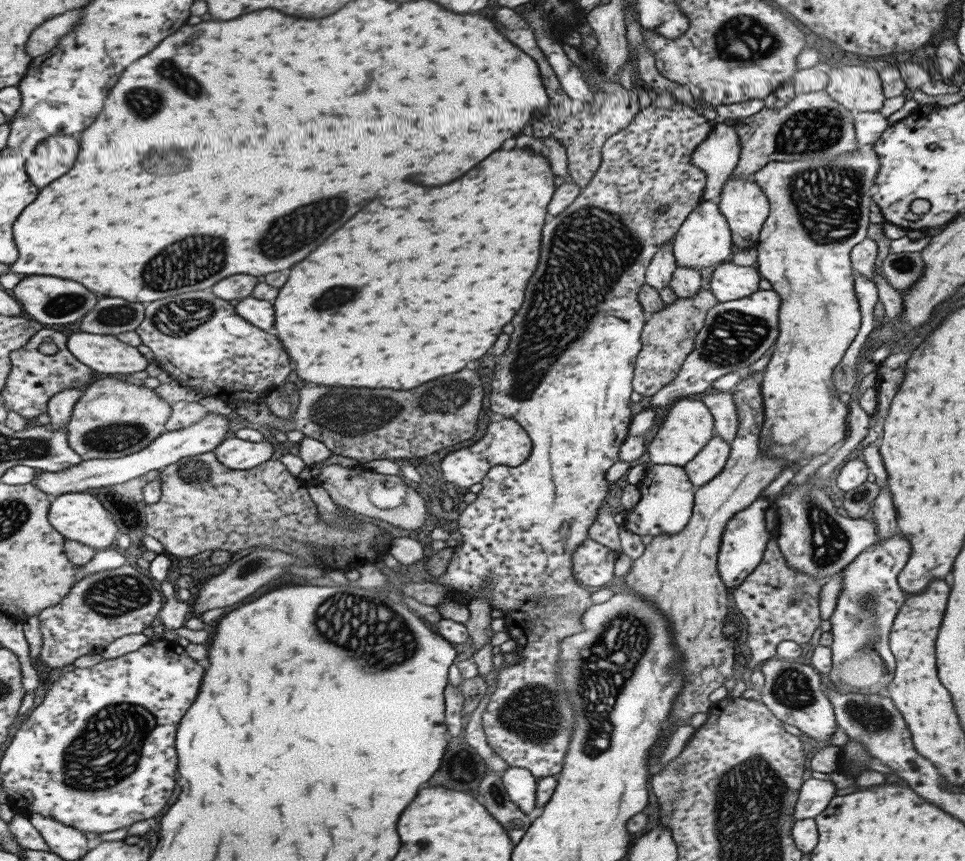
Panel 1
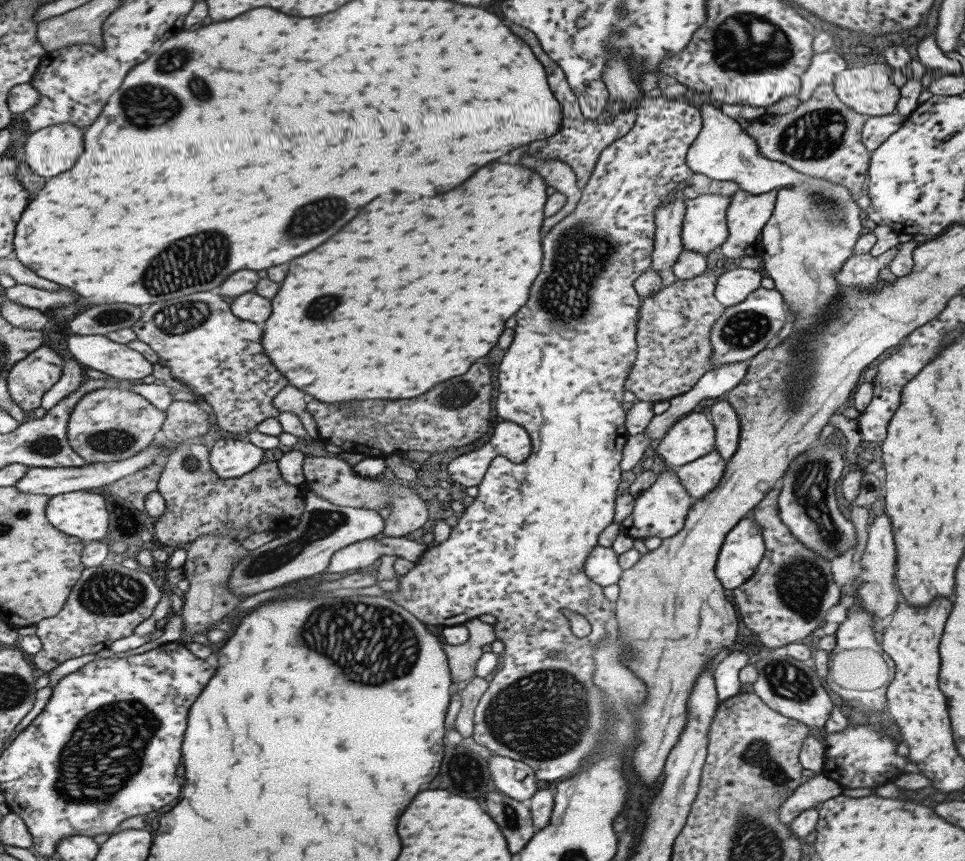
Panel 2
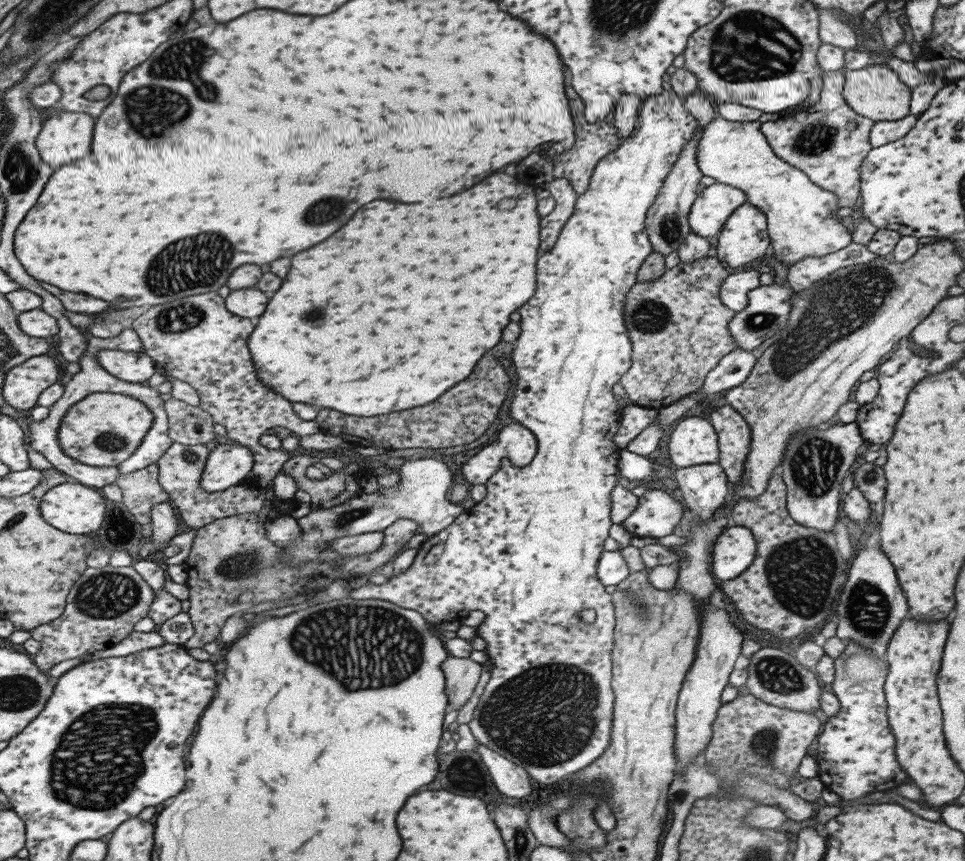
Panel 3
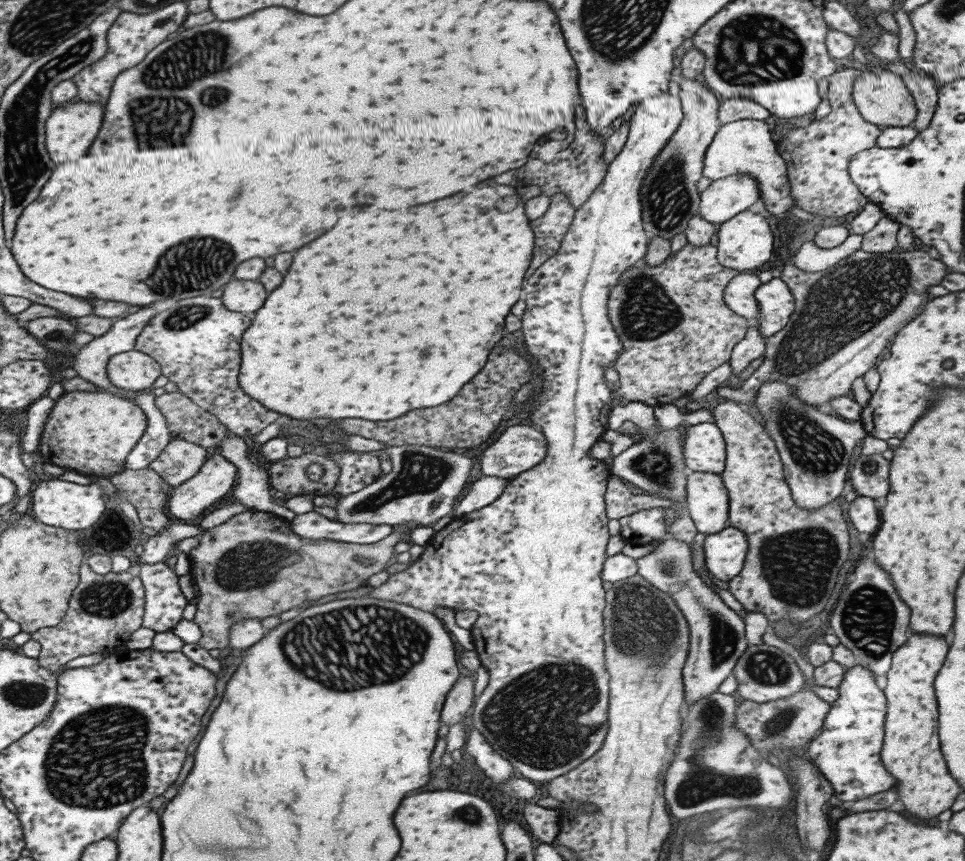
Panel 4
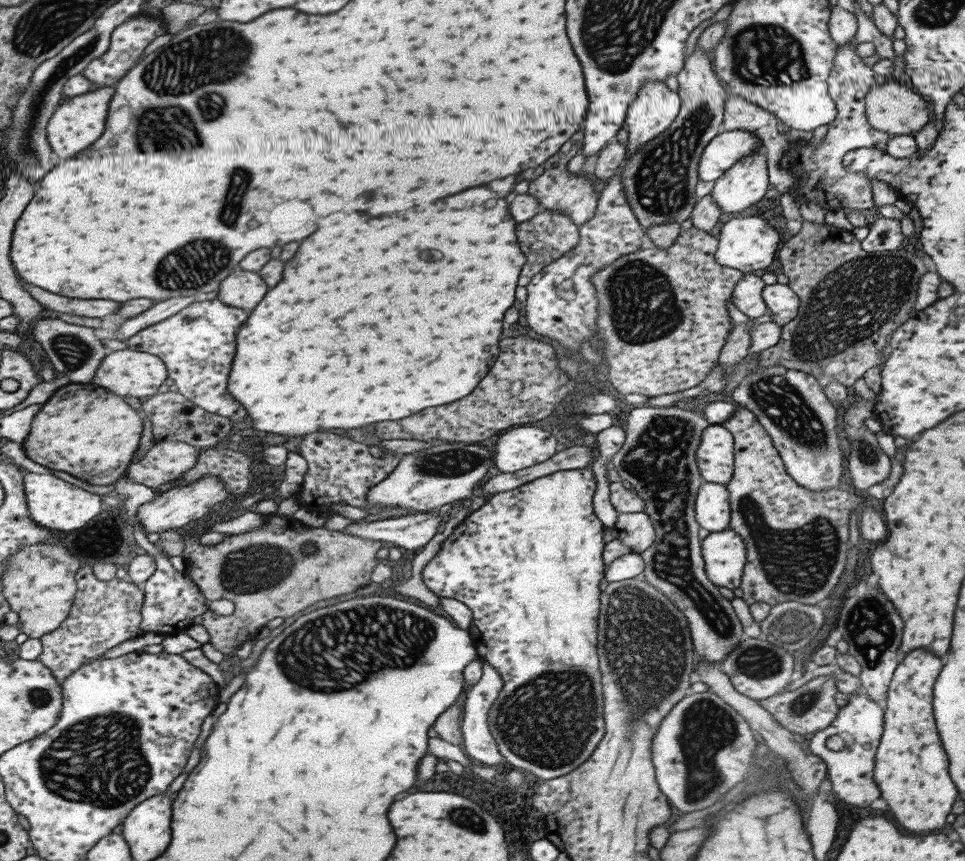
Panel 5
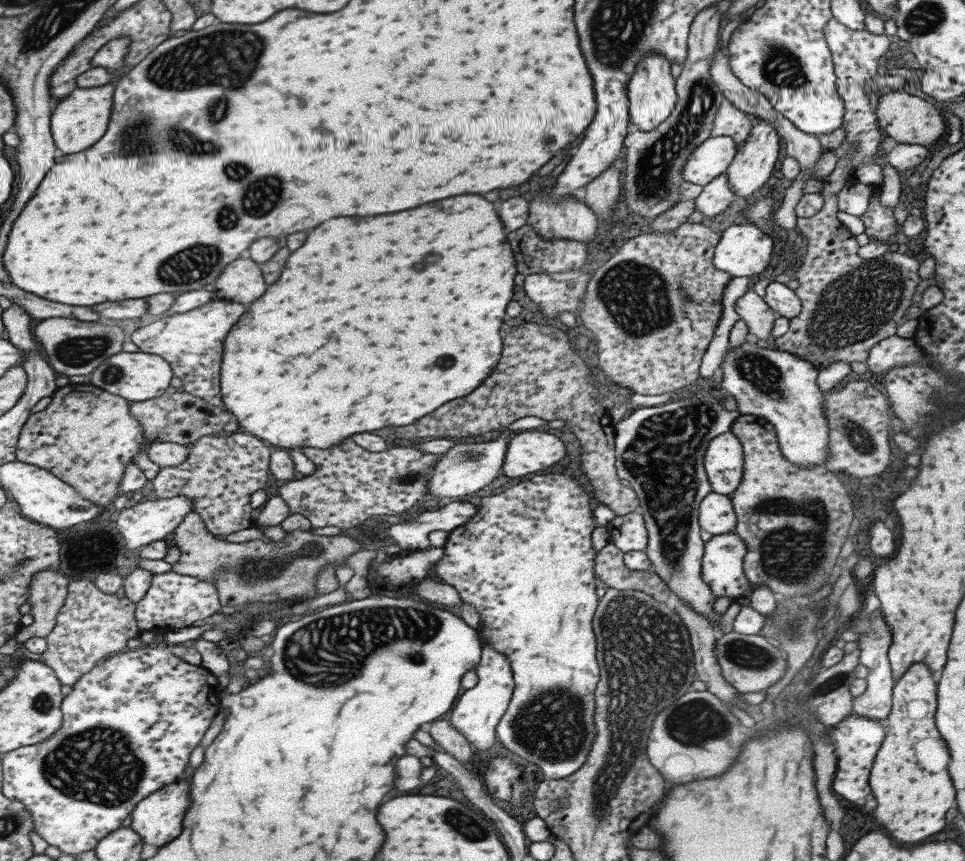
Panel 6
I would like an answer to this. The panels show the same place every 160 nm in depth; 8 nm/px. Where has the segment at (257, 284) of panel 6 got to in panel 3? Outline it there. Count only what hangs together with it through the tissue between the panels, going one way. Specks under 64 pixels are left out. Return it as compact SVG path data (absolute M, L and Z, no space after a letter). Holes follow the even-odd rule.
M240 288L233 290L225 298L225 308L241 318L257 318L265 310L267 296L255 288Z

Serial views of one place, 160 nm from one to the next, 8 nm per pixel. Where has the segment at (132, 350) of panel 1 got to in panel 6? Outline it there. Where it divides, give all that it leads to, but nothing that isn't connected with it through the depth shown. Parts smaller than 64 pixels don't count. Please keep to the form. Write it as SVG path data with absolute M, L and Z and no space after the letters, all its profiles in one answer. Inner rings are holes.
M121 351L98 364L90 372L88 384L107 391L109 394L120 396L129 403L134 403L161 396L169 386L172 376L168 362L156 354Z

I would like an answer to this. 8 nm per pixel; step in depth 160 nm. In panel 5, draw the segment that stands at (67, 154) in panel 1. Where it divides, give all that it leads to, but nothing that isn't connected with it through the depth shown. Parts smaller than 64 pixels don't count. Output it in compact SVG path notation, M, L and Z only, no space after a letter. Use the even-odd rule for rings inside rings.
M114 84L91 88L83 94L68 98L51 113L46 126L46 139L50 149L59 158L73 158L77 152L93 144L101 136L113 89Z

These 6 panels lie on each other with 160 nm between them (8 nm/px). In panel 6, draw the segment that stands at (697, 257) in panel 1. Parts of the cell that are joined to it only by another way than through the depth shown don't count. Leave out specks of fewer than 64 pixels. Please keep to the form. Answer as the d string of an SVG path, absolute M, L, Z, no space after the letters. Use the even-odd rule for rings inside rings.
M759 121L751 127L750 135L737 146L733 160L724 172L727 177L727 184L736 197L743 197L750 200L751 194L757 192L763 183L771 176L771 169L777 162L779 154L779 137L770 122Z

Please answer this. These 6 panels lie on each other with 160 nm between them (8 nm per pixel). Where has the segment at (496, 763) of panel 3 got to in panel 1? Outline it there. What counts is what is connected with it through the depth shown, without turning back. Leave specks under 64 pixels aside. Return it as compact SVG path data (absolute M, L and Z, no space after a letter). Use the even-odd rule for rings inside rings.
M509 766L501 772L501 780L509 800L521 812L533 815L535 804L535 777L524 768Z

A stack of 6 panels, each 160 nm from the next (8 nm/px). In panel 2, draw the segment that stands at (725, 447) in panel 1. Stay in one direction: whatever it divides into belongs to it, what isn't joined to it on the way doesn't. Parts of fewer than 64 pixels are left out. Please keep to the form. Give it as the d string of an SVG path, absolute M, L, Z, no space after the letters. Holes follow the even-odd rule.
M717 452L705 454L694 462L675 469L675 476L681 488L686 491L692 500L700 499L710 493L725 472L726 462L723 461Z

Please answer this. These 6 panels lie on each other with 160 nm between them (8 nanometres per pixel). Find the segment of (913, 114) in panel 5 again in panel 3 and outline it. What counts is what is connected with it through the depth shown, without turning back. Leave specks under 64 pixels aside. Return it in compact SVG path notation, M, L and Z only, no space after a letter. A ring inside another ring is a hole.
M867 65L857 70L843 70L842 84L843 101L857 115L870 118L873 122L880 120L899 120L909 115L910 88L905 86L898 76L887 66Z

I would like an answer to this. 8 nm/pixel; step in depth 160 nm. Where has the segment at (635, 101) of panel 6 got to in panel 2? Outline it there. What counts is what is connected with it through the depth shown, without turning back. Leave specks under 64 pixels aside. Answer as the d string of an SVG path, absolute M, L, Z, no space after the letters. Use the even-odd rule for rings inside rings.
M641 96L641 102L637 102L634 111L636 119L633 126L616 141L607 145L598 156L592 173L583 188L580 188L580 197L575 208L569 211L565 218L557 222L541 240L543 250L543 264L541 272L533 280L529 288L527 302L515 312L515 330L513 330L513 342L505 350L505 356L501 358L497 366L497 396L495 396L495 412L503 418L522 426L530 438L530 450L528 458L520 464L508 462L506 459L492 459L477 488L477 494L473 501L464 508L463 514L457 524L450 530L447 540L439 542L436 546L426 547L426 551L420 559L414 563L404 575L398 576L399 582L396 592L387 592L395 604L403 606L407 612L411 612L415 618L423 624L453 626L461 625L466 620L479 617L481 614L495 616L493 627L496 640L503 643L501 651L501 669L489 680L488 687L480 696L472 718L472 738L479 746L485 746L497 756L510 758L511 760L525 763L531 767L534 777L543 781L553 781L556 778L562 780L571 776L582 762L593 752L597 744L597 736L605 724L603 714L603 694L593 686L591 674L593 674L593 662L591 662L591 644L603 638L605 634L605 622L611 618L613 622L613 605L603 597L602 588L591 582L583 572L584 558L589 551L597 545L598 534L605 526L611 524L614 518L615 492L620 483L621 462L624 442L628 439L625 428L625 412L621 407L623 385L630 373L636 357L636 322L641 299L633 288L633 281L650 266L650 254L652 253L654 237L654 214L667 197L674 194L680 185L689 183L689 178L694 172L685 164L686 152L693 139L699 134L702 118L699 109L694 108L682 98L649 98ZM563 610L578 612L586 618L590 624L591 634L585 637L575 637L569 629L569 623L563 614Z

